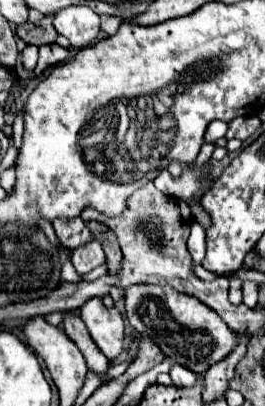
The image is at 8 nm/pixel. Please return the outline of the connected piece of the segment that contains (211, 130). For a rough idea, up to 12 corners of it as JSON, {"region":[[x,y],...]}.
{"region":[[212,122],[206,142],[216,142],[228,130],[226,122]]}

